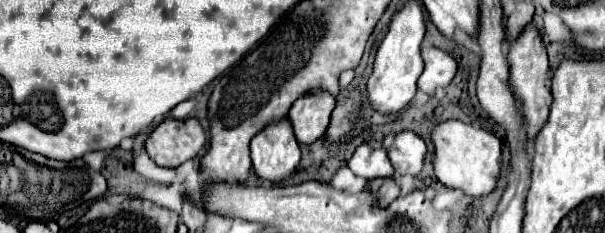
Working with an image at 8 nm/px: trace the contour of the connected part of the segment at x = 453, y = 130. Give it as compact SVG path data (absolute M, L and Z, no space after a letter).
M457 119L441 121L433 127L433 171L435 177L451 189L461 189L467 195L479 197L495 189L499 177L499 159L501 159L501 141L487 129L475 127Z

